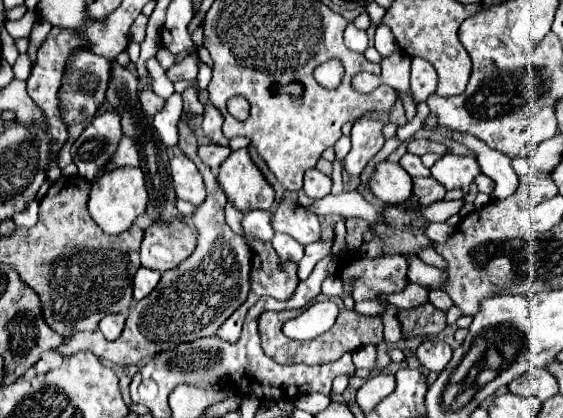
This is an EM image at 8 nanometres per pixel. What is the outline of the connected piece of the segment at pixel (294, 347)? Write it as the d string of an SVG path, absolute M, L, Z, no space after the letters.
M338 297L332 299L334 303L338 303L340 307L340 315L338 315L338 321L336 325L326 331L324 335L312 339L312 341L292 341L288 337L284 337L282 333L282 323L288 321L292 317L292 311L266 311L262 317L260 317L260 323L258 323L258 333L260 333L260 339L262 339L262 349L268 357L272 357L276 363L306 363L306 365L318 365L318 363L330 363L330 361L336 361L344 355L344 351L356 351L358 347L364 347L364 345L380 345L382 343L382 319L380 317L366 317L366 315L360 315L356 311L350 311L342 305L342 301Z

